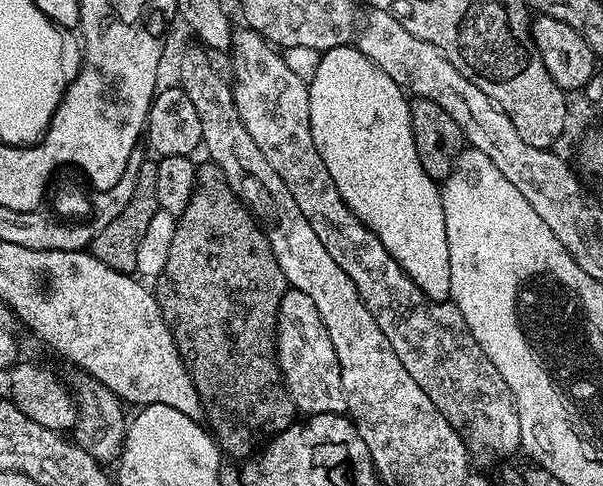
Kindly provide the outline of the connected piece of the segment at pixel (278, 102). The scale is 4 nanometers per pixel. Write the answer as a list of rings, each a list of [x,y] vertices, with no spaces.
[[[235,28],[232,56],[234,102],[248,135],[256,139],[264,159],[272,163],[276,175],[284,179],[284,187],[292,191],[296,207],[304,211],[304,219],[312,223],[312,231],[316,231],[328,255],[352,279],[364,307],[372,311],[376,327],[384,331],[396,359],[404,363],[404,371],[420,383],[420,391],[436,403],[440,415],[462,434],[467,446],[490,457],[510,457],[519,452],[522,440],[512,391],[508,391],[508,383],[500,379],[488,355],[480,351],[480,343],[468,331],[464,315],[453,301],[433,301],[424,295],[336,191],[336,183],[332,183],[332,175],[328,175],[328,167],[324,167],[324,159],[312,143],[307,82],[289,70],[281,52],[255,29]]]

